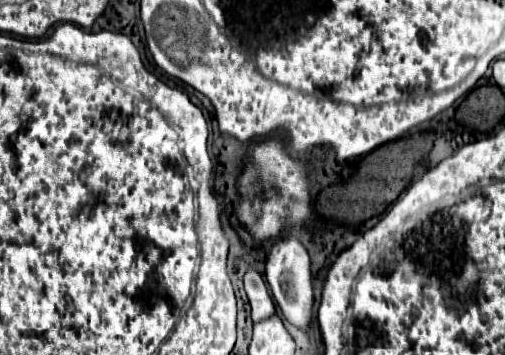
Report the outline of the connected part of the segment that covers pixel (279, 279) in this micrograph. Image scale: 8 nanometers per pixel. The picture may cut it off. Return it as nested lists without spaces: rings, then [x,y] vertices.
[[[292,235],[282,237],[274,243],[268,261],[266,261],[266,279],[272,287],[274,299],[282,309],[282,315],[294,327],[308,331],[312,321],[312,307],[314,307],[314,287],[312,287],[312,273],[310,273],[310,257],[308,251],[300,245],[300,241]]]

